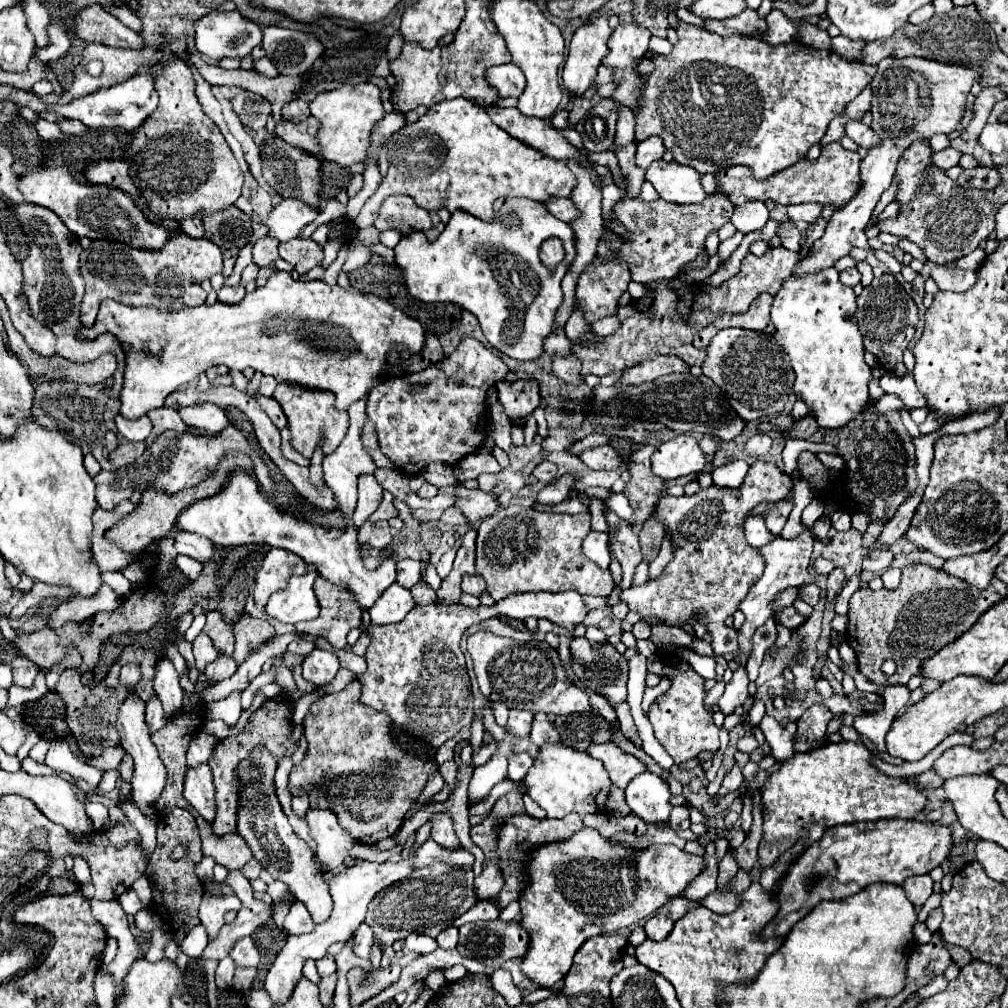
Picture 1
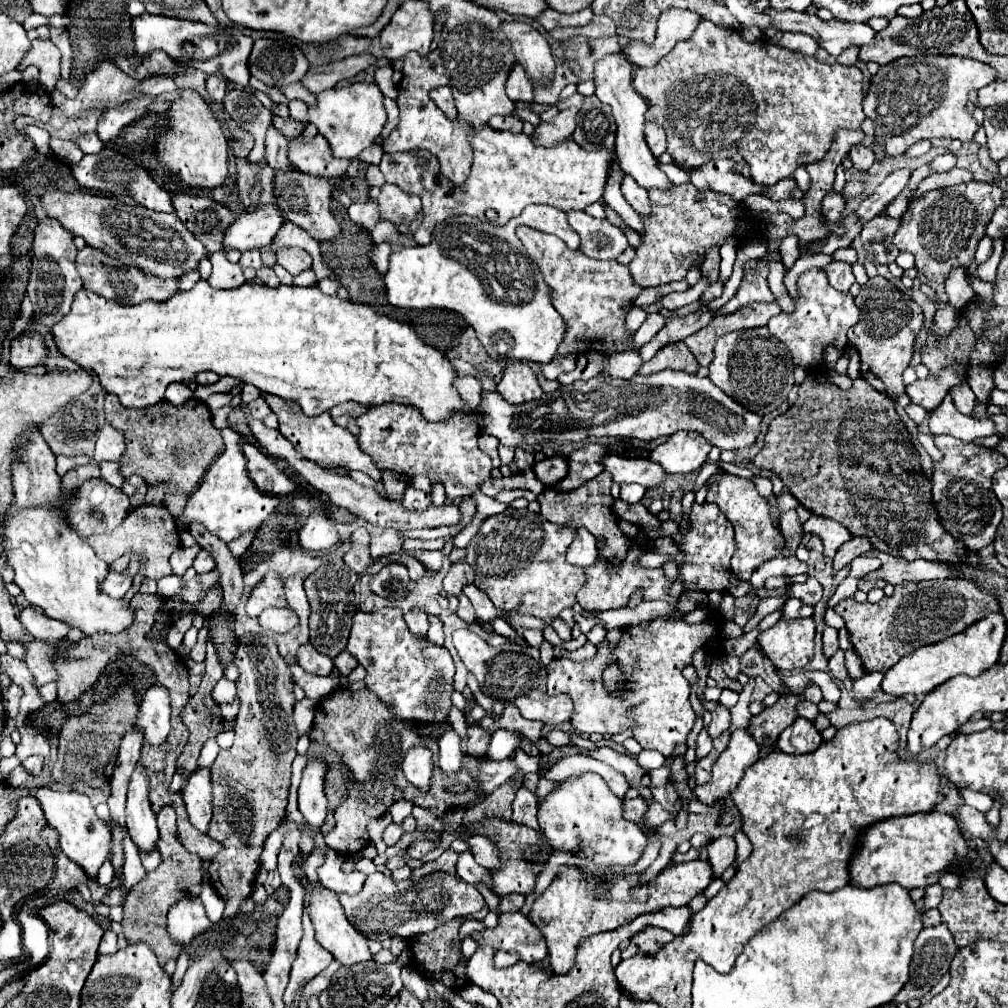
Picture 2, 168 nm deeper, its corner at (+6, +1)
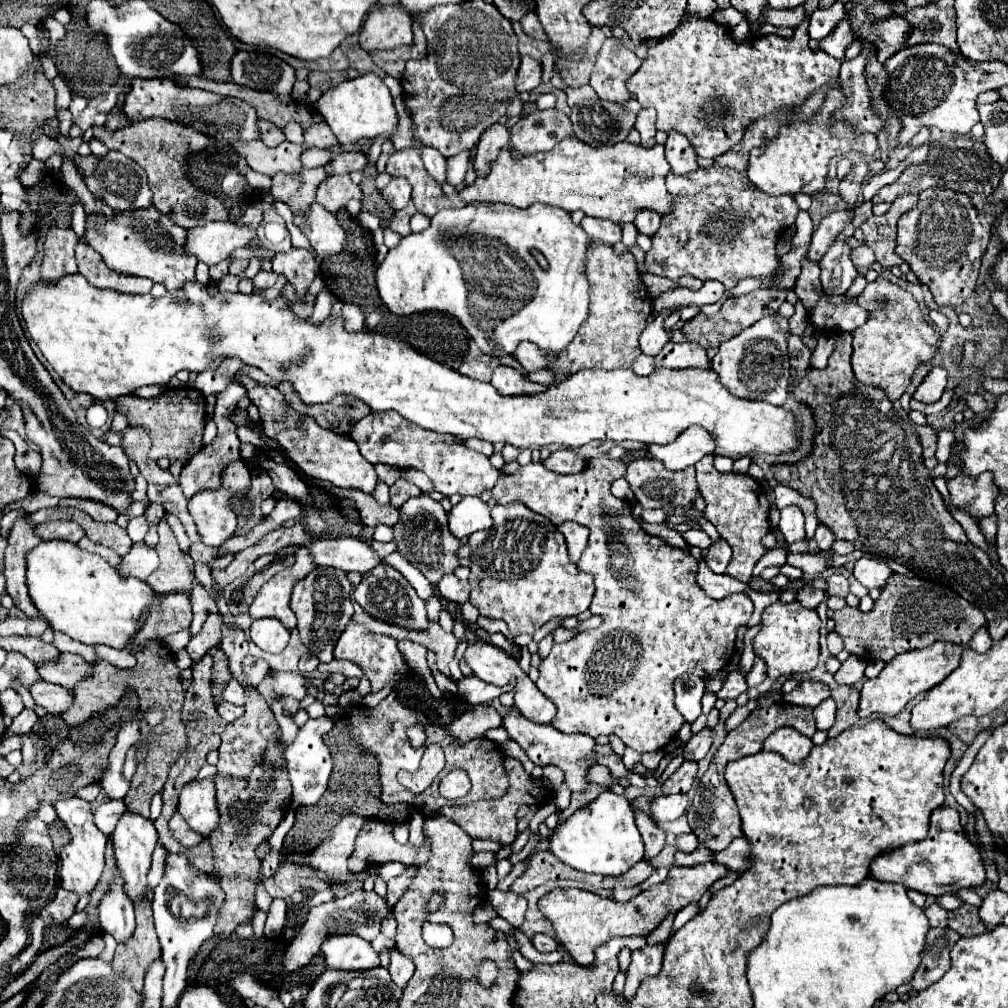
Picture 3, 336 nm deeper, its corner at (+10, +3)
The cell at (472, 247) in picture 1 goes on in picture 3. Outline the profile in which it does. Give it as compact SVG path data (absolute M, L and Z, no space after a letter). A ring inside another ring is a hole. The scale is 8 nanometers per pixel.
M468 204L466 208L460 210L440 210L434 218L428 230L420 232L420 234L408 234L400 240L400 244L392 250L388 250L382 266L376 272L376 284L378 284L378 292L382 302L388 306L388 310L396 316L410 316L416 312L444 312L454 316L464 328L466 332L474 338L474 342L478 344L478 348L484 354L490 356L504 356L504 354L512 354L516 350L516 346L524 340L534 342L538 348L542 348L548 354L558 354L562 352L570 340L576 336L578 326L582 324L582 320L588 316L588 282L586 282L586 250L590 246L590 240L586 238L586 232L576 226L570 220L570 214L562 208L554 208L554 206L546 206L546 204L532 204L526 210L518 210L518 208L510 208L510 206L488 206L488 204ZM532 250L538 250L544 254L544 258L548 260L548 270L544 270L544 274L540 274L540 266L532 256Z

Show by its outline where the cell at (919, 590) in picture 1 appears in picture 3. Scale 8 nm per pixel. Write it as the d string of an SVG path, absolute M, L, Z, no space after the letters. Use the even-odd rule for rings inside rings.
M894 574L888 580L886 588L868 614L860 612L858 608L846 606L836 612L828 610L828 618L836 622L834 630L842 636L844 648L864 662L890 662L894 656L904 654L906 650L926 648L938 640L956 642L968 648L968 642L976 634L976 630L986 626L984 614L968 600L954 594L950 588L946 588L944 594L944 590L930 580L908 578L902 574Z

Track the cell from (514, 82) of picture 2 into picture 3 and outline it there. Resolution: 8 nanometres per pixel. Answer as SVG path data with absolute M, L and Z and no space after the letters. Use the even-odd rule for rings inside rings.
M522 56L522 64L516 76L516 90L522 92L532 92L538 88L542 82L542 64L530 56Z

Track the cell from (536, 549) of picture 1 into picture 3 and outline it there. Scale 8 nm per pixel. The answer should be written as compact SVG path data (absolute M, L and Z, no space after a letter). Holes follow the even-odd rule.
M514 502L506 506L494 506L492 508L494 524L488 530L478 530L470 534L470 604L474 604L480 612L480 616L486 618L498 618L508 624L508 630L512 636L518 634L532 634L542 624L546 624L552 618L570 618L578 616L590 606L590 600L594 596L594 578L586 572L580 572L574 562L568 558L566 542L558 528L544 516L526 510L524 504Z

